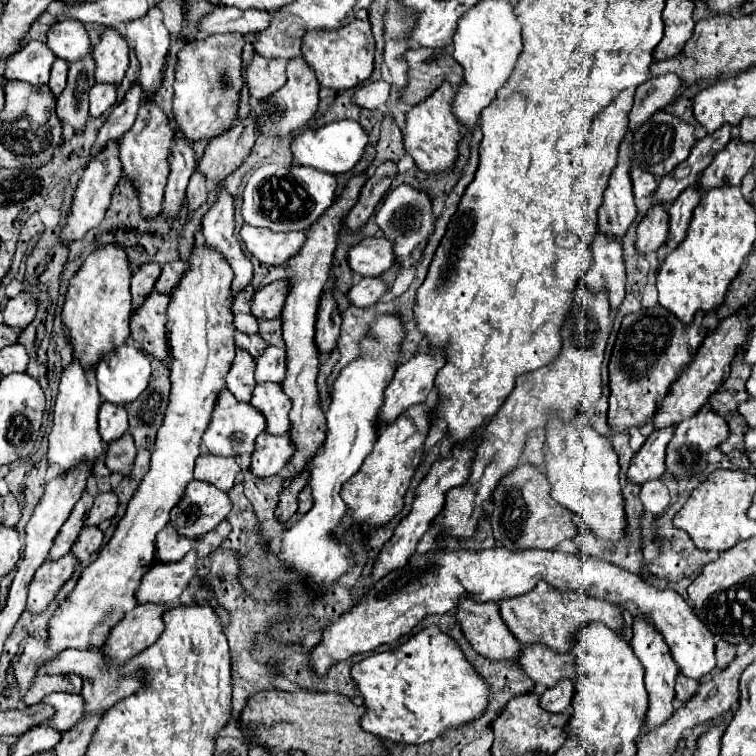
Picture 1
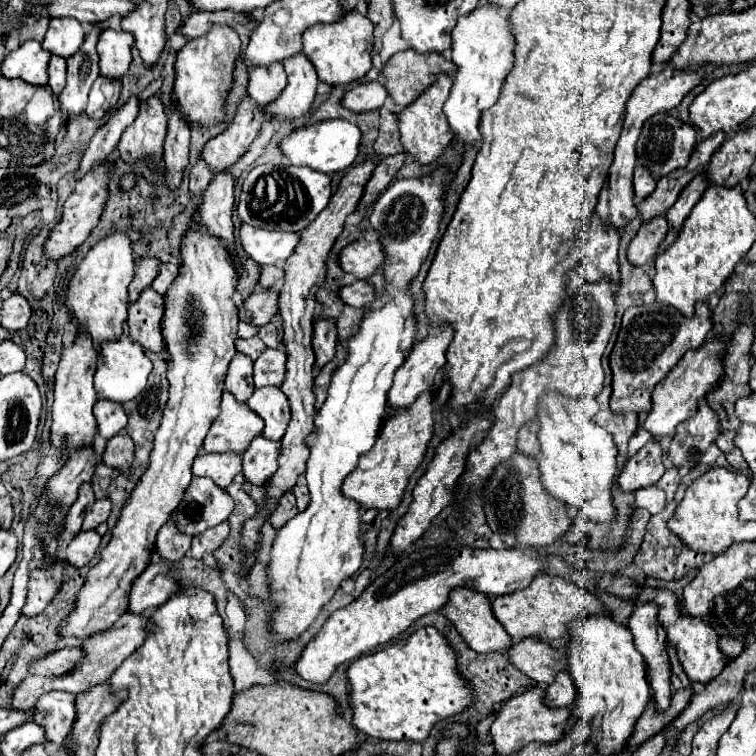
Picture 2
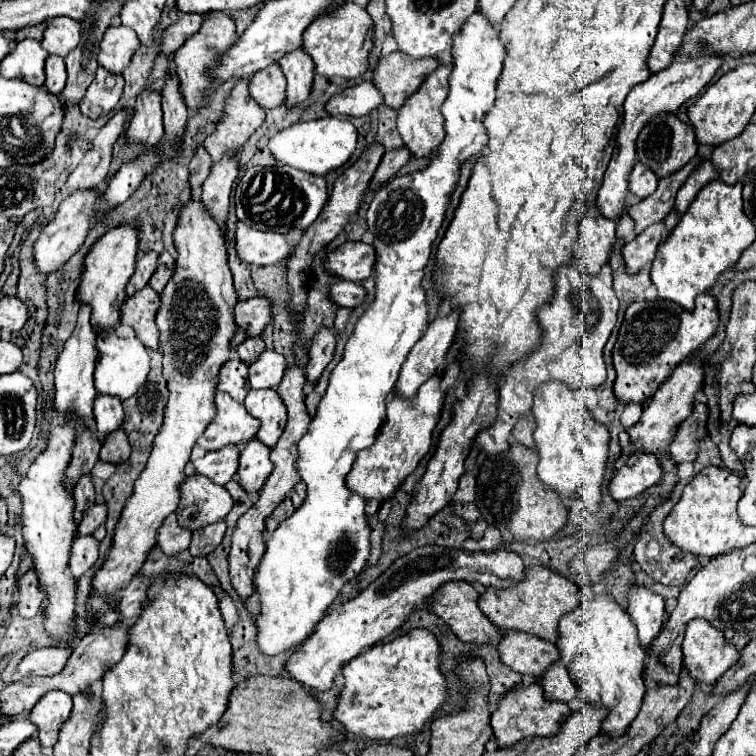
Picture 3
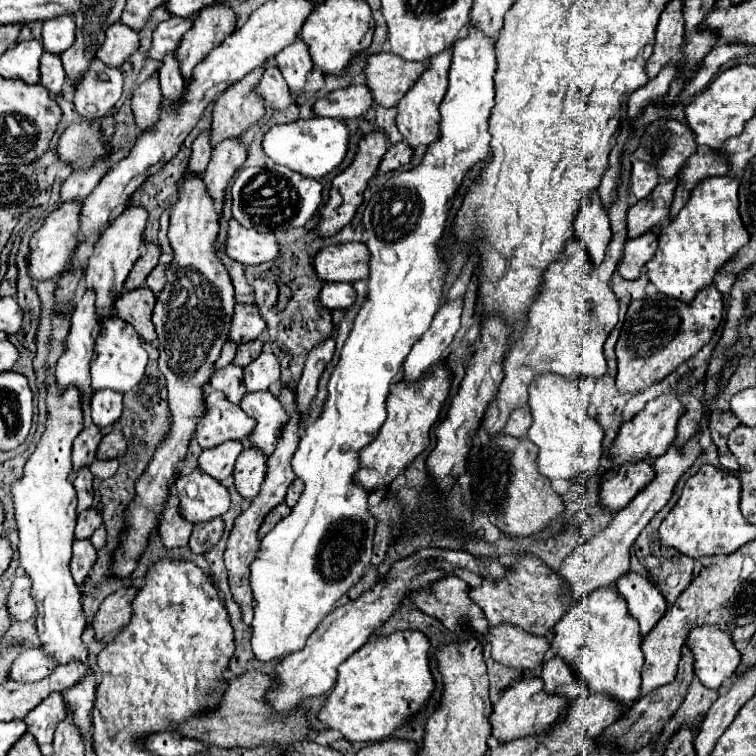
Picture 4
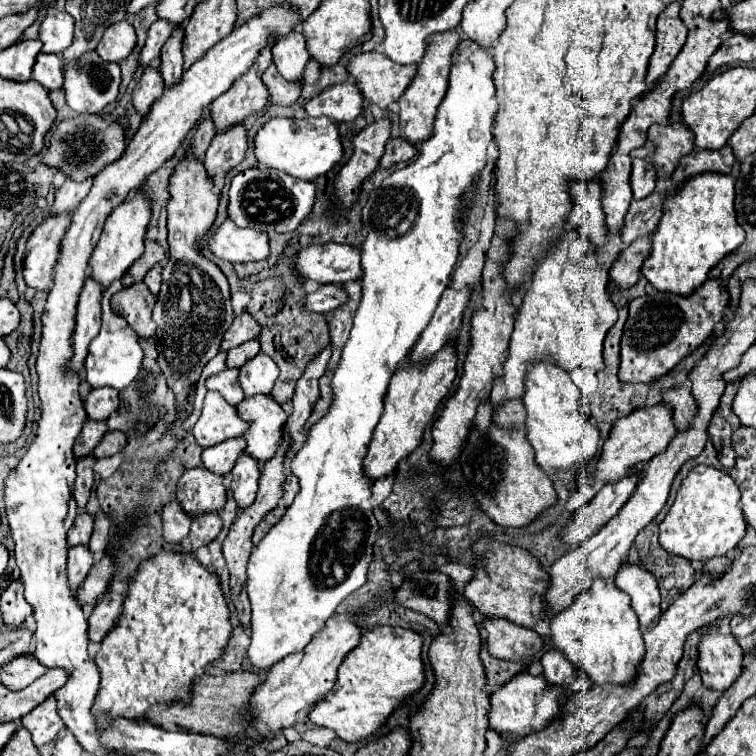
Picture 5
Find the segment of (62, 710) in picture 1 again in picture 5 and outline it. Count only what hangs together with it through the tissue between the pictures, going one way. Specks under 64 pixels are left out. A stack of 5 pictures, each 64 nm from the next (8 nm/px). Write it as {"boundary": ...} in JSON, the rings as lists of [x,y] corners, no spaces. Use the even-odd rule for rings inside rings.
{"boundary":[[[50,696],[40,706],[36,706],[32,712],[28,712],[22,718],[22,726],[32,734],[32,740],[36,746],[44,746],[52,742],[58,736],[60,728],[64,726],[62,718],[58,716],[56,698]]]}

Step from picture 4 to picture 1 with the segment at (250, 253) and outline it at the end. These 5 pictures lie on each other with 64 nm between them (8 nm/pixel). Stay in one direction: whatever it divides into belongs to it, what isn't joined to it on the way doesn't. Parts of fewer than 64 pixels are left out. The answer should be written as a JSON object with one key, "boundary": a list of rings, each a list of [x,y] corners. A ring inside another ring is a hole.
{"boundary":[[[244,224],[240,236],[246,248],[264,264],[284,264],[300,252],[306,242],[304,232],[272,232],[270,228],[256,228]]]}

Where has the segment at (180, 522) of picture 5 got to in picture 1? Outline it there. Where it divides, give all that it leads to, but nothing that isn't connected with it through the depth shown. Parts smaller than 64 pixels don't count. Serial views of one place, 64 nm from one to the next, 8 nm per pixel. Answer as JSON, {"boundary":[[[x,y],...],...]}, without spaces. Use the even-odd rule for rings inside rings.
{"boundary":[[[170,524],[156,536],[156,556],[160,562],[180,562],[190,550],[192,542],[178,536]]]}

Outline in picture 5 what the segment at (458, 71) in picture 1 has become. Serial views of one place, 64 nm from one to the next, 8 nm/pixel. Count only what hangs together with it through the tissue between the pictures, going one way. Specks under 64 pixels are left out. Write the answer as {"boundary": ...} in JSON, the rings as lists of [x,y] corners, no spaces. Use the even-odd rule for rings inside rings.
{"boundary":[[[366,52],[350,60],[348,72],[356,78],[364,100],[386,110],[410,86],[418,72],[418,64],[396,64],[386,54]]]}

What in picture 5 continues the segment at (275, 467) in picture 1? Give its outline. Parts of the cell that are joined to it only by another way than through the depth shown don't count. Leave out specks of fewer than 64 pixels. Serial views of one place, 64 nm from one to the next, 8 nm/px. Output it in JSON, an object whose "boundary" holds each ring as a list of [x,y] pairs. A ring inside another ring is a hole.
{"boundary":[[[242,452],[236,460],[236,466],[232,470],[232,492],[236,496],[236,502],[240,508],[246,508],[254,502],[258,492],[258,480],[260,480],[260,464],[256,458],[252,458],[248,452]]]}

